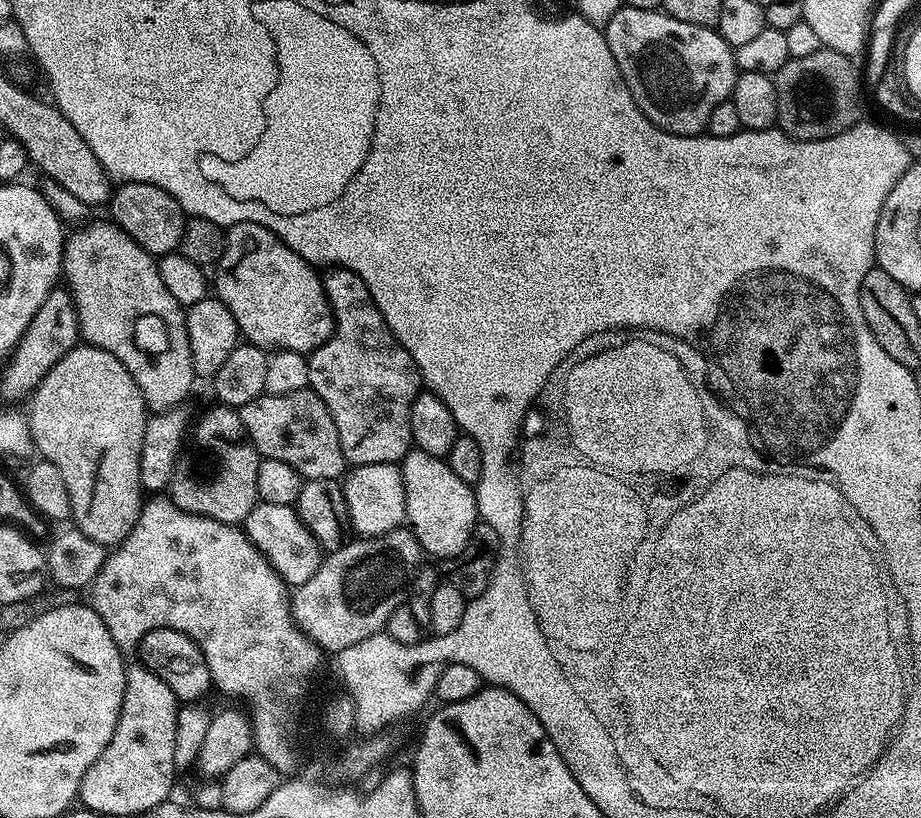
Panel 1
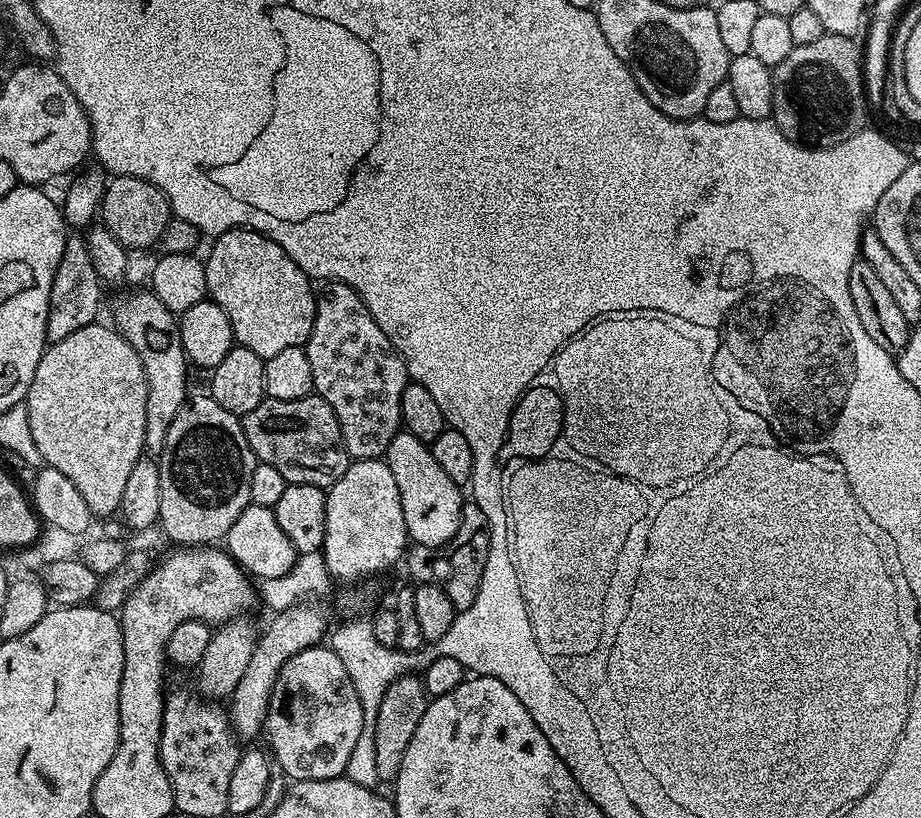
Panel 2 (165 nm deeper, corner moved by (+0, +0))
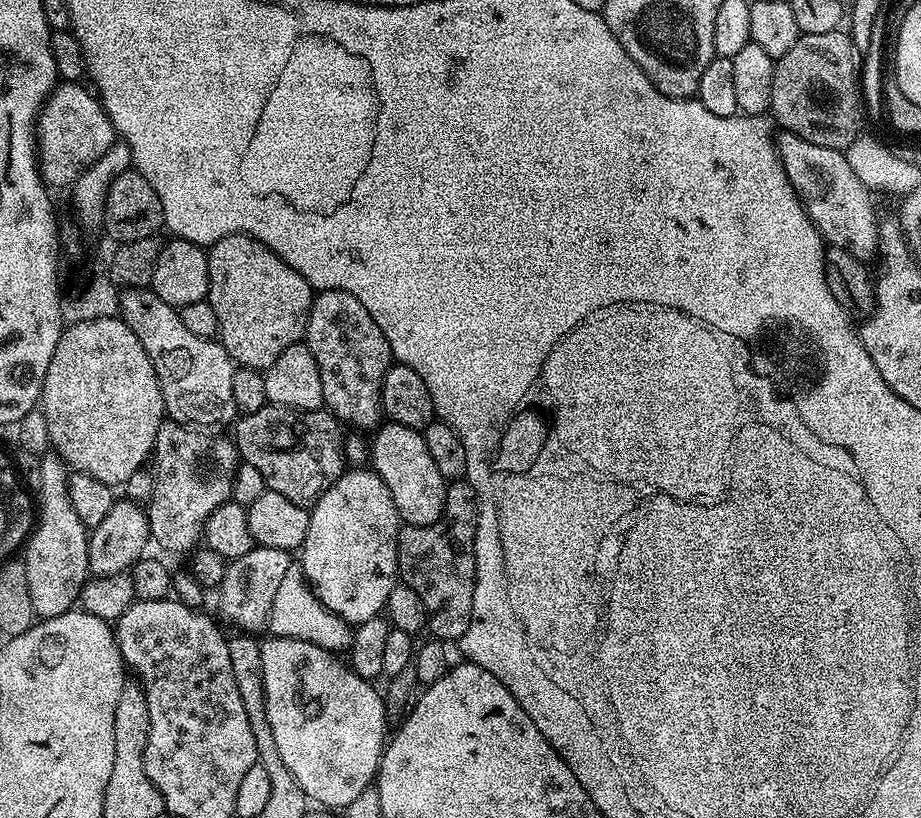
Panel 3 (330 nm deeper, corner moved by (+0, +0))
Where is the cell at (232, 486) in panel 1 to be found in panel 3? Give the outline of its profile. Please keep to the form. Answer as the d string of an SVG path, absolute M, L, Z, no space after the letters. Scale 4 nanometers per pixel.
M168 418L160 425L156 435L154 449L154 494L146 501L148 514L148 531L154 544L165 548L168 552L191 553L201 543L204 535L204 524L218 510L218 506L232 500L232 487L236 478L236 470L242 461L236 450L235 439L231 435L223 436L220 430L201 430L196 426L179 424Z

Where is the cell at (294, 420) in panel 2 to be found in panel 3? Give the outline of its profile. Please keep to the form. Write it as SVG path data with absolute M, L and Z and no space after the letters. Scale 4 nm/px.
M266 403L253 413L243 413L234 427L241 461L262 474L267 491L286 494L299 504L311 505L346 471L346 436L340 433L340 421L327 410L300 412Z

